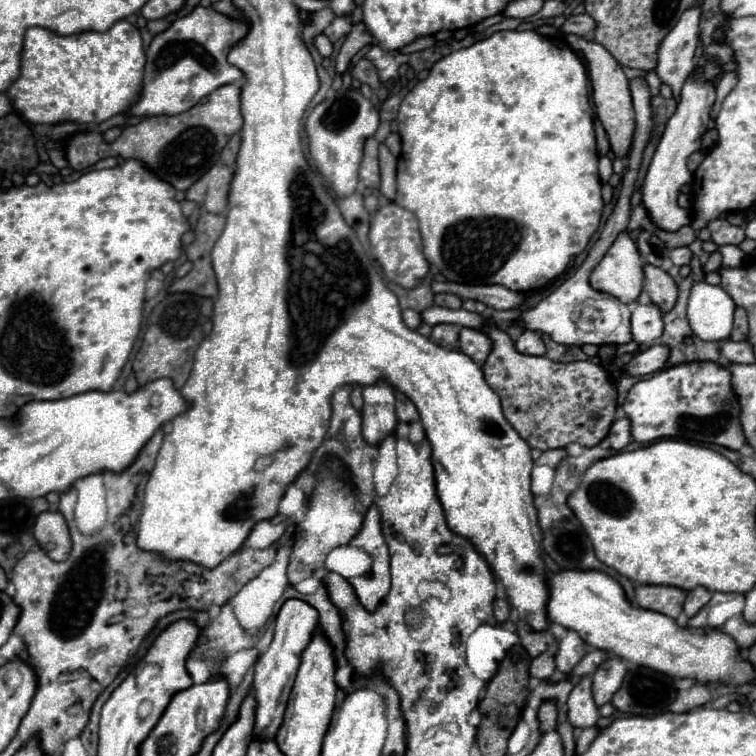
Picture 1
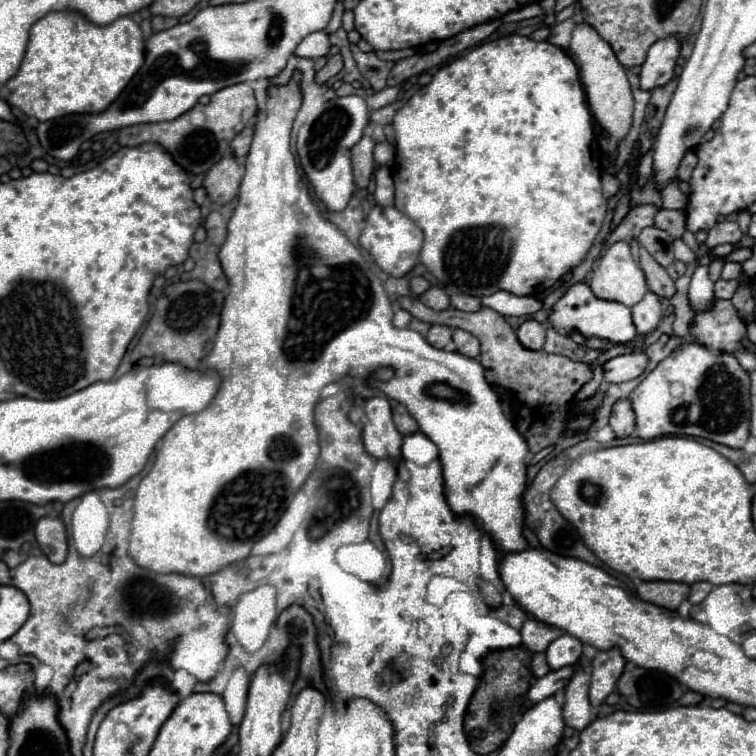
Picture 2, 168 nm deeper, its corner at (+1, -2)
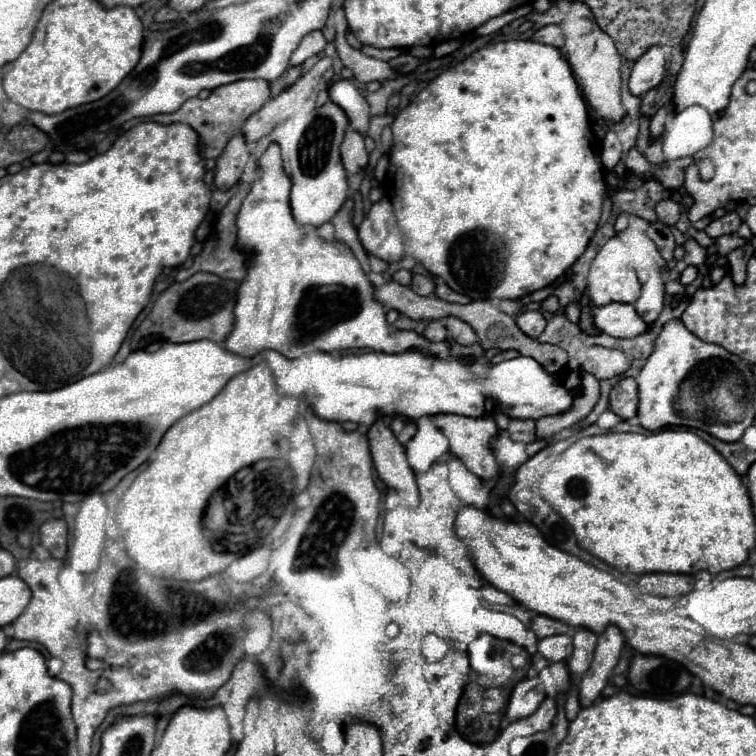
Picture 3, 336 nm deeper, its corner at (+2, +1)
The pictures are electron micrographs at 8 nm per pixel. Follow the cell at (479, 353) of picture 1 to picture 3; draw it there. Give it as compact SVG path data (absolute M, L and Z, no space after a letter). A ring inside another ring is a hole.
M445 318L445 328L449 330L451 338L461 344L461 346L471 346L477 342L477 336L473 332L473 328L469 324L465 324L463 320L457 318Z

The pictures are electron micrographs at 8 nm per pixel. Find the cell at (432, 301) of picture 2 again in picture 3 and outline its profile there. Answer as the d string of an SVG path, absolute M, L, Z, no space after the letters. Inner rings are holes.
M413 274L413 282L411 282L413 292L417 292L419 296L433 296L435 294L435 282L429 276L423 274Z

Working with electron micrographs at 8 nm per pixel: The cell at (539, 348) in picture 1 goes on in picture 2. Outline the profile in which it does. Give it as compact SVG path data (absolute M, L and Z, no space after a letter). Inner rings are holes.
M528 319L524 321L520 327L518 327L518 339L524 347L528 349L542 349L544 345L544 337L546 337L546 327L534 319Z

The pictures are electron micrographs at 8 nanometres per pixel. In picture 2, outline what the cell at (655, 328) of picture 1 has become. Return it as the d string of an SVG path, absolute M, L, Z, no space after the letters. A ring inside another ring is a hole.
M648 291L644 295L644 299L632 307L632 317L634 317L634 325L640 335L654 331L662 319L660 297L654 295L652 291Z

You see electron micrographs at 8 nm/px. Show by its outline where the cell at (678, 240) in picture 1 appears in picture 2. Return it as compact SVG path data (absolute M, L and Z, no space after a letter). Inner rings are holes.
M660 209L654 219L654 225L658 229L666 231L672 239L678 239L678 237L682 237L682 233L686 229L686 213L682 209L676 209L676 211Z

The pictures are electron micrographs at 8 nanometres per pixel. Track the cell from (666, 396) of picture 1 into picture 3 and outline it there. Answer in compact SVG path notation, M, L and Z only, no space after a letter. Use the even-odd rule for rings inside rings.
M679 320L665 324L663 332L655 340L655 350L649 356L647 364L637 376L639 386L639 408L637 418L645 430L661 430L667 426L685 426L705 430L711 436L723 442L741 440L743 432L753 424L753 394L755 394L755 376L749 370L749 364L743 358L727 352L717 344L707 344L693 336ZM743 370L745 370L745 412L743 412Z

